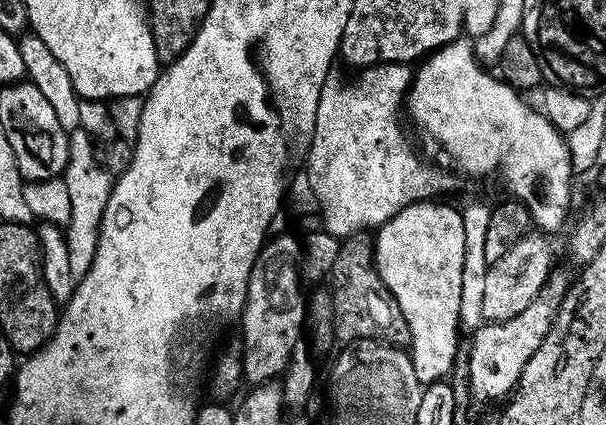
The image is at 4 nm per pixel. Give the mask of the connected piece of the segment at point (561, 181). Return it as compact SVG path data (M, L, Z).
M461 39L453 45L447 45L431 54L420 67L408 91L406 113L410 121L412 116L413 123L422 132L429 133L448 152L449 159L472 177L488 177L501 165L504 177L508 180L508 189L512 192L509 194L527 207L537 230L553 235L564 224L567 226L568 212L572 209L574 170L565 134L559 133L543 112L536 110L535 113L512 86L505 85L499 76L491 77L488 74L491 72L477 61L471 40Z

